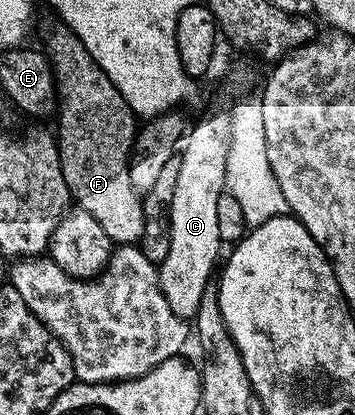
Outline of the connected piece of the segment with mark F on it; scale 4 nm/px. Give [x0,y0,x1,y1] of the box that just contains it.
[44,23,145,246]

